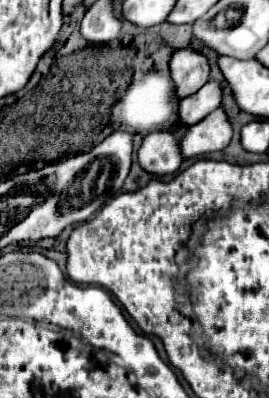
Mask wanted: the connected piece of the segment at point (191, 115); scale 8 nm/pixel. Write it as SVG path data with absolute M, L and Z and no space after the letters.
M206 82L196 94L184 98L178 106L178 120L184 126L194 126L220 106L222 90L216 82Z

